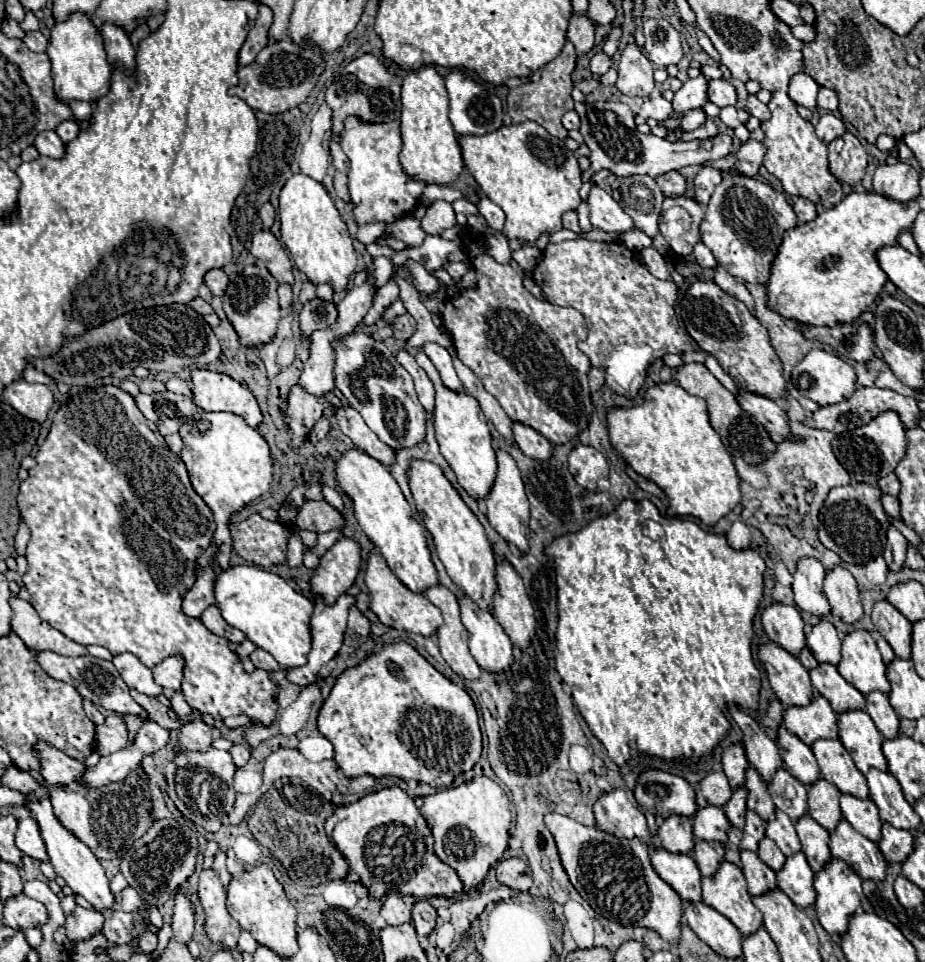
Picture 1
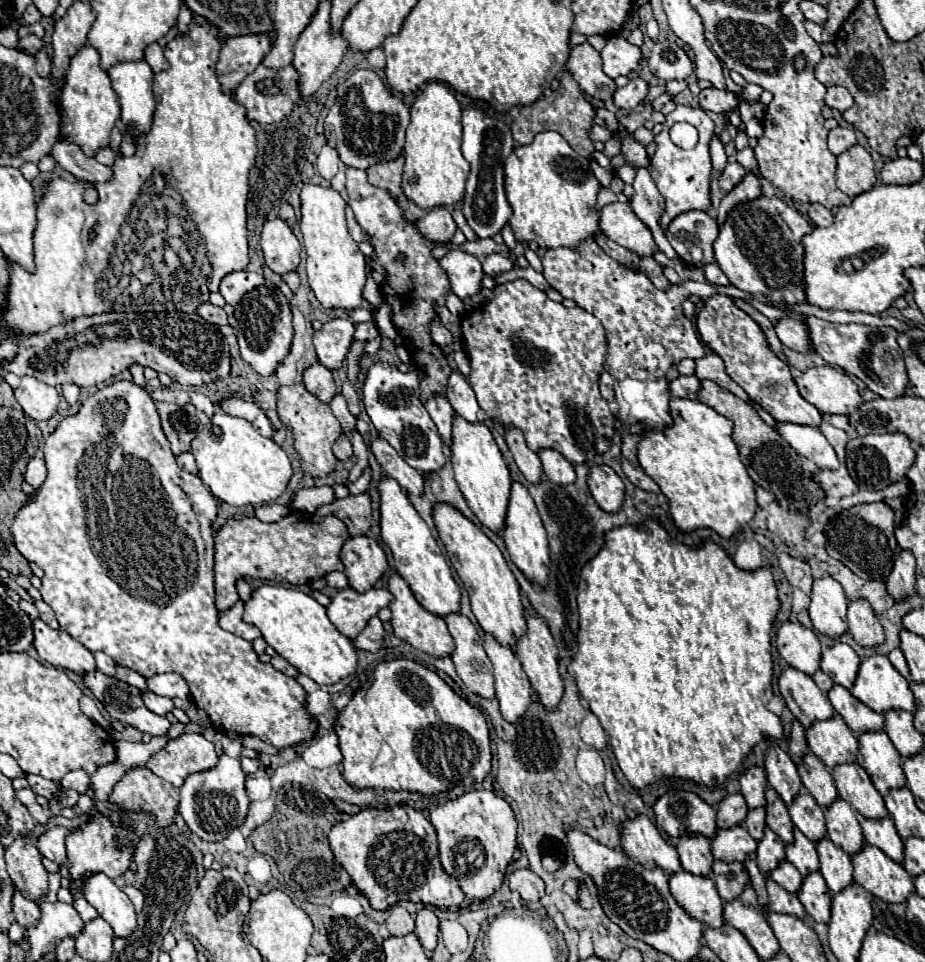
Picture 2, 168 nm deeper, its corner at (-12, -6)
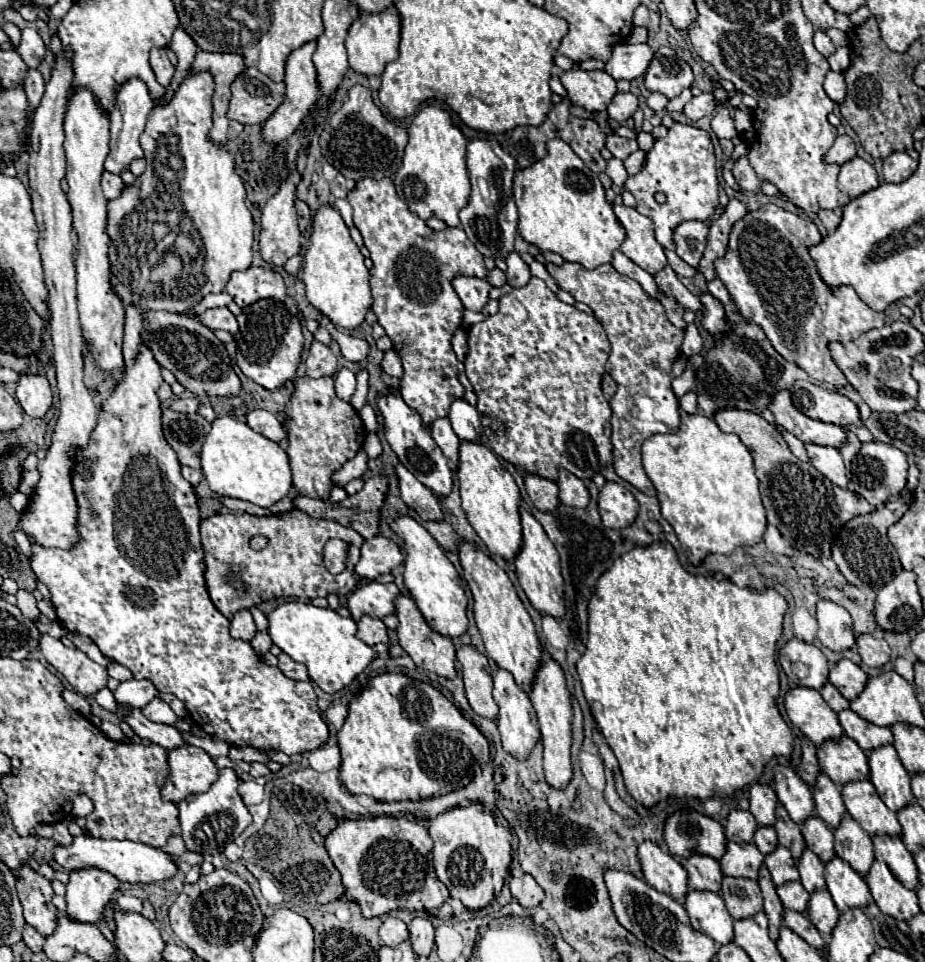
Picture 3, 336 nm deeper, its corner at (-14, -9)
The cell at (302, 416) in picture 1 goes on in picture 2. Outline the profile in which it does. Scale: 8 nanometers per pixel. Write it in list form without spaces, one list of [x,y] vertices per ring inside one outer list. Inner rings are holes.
[[[316,362],[304,370],[304,384],[314,396],[318,396],[324,402],[332,402],[332,398],[336,394],[332,372],[326,366],[320,366],[320,362]]]

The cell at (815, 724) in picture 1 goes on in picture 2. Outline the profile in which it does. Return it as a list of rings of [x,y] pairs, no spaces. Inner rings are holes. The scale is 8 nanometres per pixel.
[[[838,714],[808,728],[806,740],[828,770],[844,762],[858,762],[858,738]]]

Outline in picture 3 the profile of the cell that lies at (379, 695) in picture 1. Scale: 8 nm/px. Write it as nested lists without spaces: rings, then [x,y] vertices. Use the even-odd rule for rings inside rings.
[[[402,673],[376,675],[368,687],[350,701],[344,727],[338,731],[342,753],[340,779],[354,795],[368,795],[378,801],[420,801],[466,787],[474,779],[476,759],[490,759],[490,745],[480,729],[438,689]]]

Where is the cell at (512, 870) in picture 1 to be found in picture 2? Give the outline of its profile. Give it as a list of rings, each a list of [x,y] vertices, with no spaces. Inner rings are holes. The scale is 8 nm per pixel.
[[[522,868],[510,874],[510,890],[518,892],[526,902],[538,902],[544,896],[544,882],[532,870]]]

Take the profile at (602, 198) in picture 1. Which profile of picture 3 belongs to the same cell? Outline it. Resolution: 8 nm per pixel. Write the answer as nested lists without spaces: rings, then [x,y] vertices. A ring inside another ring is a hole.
[[[614,205],[616,219],[626,231],[626,239],[620,251],[648,273],[658,273],[666,265],[664,249],[654,239],[654,225],[648,217],[640,215],[634,207]]]

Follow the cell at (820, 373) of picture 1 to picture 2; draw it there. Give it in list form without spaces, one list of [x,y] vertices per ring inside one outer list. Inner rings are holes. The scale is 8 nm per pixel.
[[[810,368],[796,380],[800,396],[816,406],[822,414],[850,416],[864,402],[856,384],[838,368]]]

